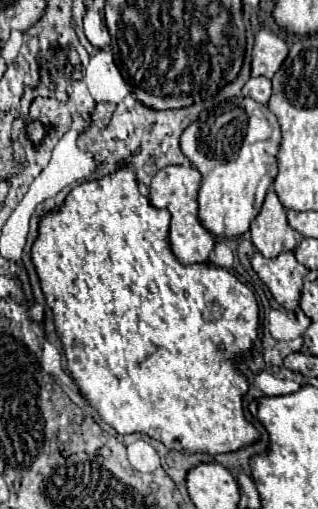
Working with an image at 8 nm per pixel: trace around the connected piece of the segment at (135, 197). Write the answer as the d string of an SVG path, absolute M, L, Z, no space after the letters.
M124 167L108 177L86 181L74 187L70 195L66 197L62 209L58 213L48 213L40 221L40 233L32 247L32 261L36 265L36 273L40 277L46 301L54 311L56 333L64 347L68 371L72 373L86 401L98 411L104 423L114 427L120 435L132 435L132 433L144 435L146 433L148 437L164 443L168 449L182 451L182 453L218 455L218 453L238 451L242 447L248 447L260 441L258 429L244 417L242 397L248 393L248 379L236 363L242 359L242 355L252 355L254 341L258 337L258 305L256 305L252 291L226 269L218 269L216 265L182 265L170 249L168 229L170 229L168 211L154 209L148 203L148 199L138 193L138 183L136 183L136 175L132 167Z

